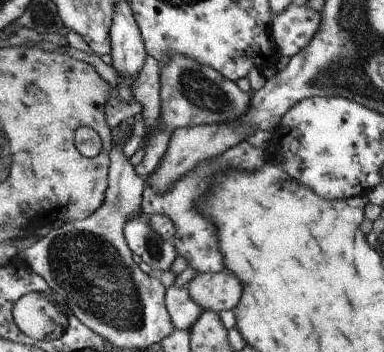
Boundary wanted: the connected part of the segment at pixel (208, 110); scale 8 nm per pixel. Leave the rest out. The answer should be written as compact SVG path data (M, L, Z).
M180 54L169 56L166 62L161 63L161 107L160 121L163 123L161 129L150 135L150 139L146 142L145 158L139 166L136 166L136 173L146 179L160 163L164 152L167 150L170 136L176 128L191 128L194 126L212 126L216 124L231 124L239 120L249 109L253 99L254 90L242 91L235 81L230 81L221 73L218 73L210 66L205 66L194 61L192 58Z

